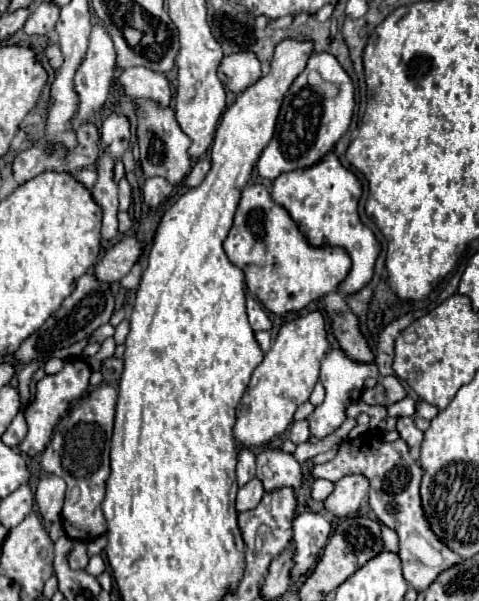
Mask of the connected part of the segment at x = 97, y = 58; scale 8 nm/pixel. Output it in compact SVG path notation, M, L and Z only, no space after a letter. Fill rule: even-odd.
M94 24L86 56L78 66L74 82L74 90L80 96L78 108L80 122L88 122L88 116L104 106L110 92L114 66L116 66L114 42L110 40L110 34L104 30L102 24Z

